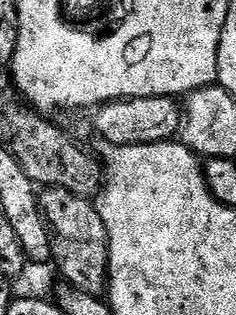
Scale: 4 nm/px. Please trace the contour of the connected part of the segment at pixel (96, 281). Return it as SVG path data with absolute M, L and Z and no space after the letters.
M48 187L39 194L40 209L50 230L52 261L60 268L67 284L86 291L86 295L101 296L108 287L110 243L106 223L102 223L99 208L89 198L74 195L62 187Z

